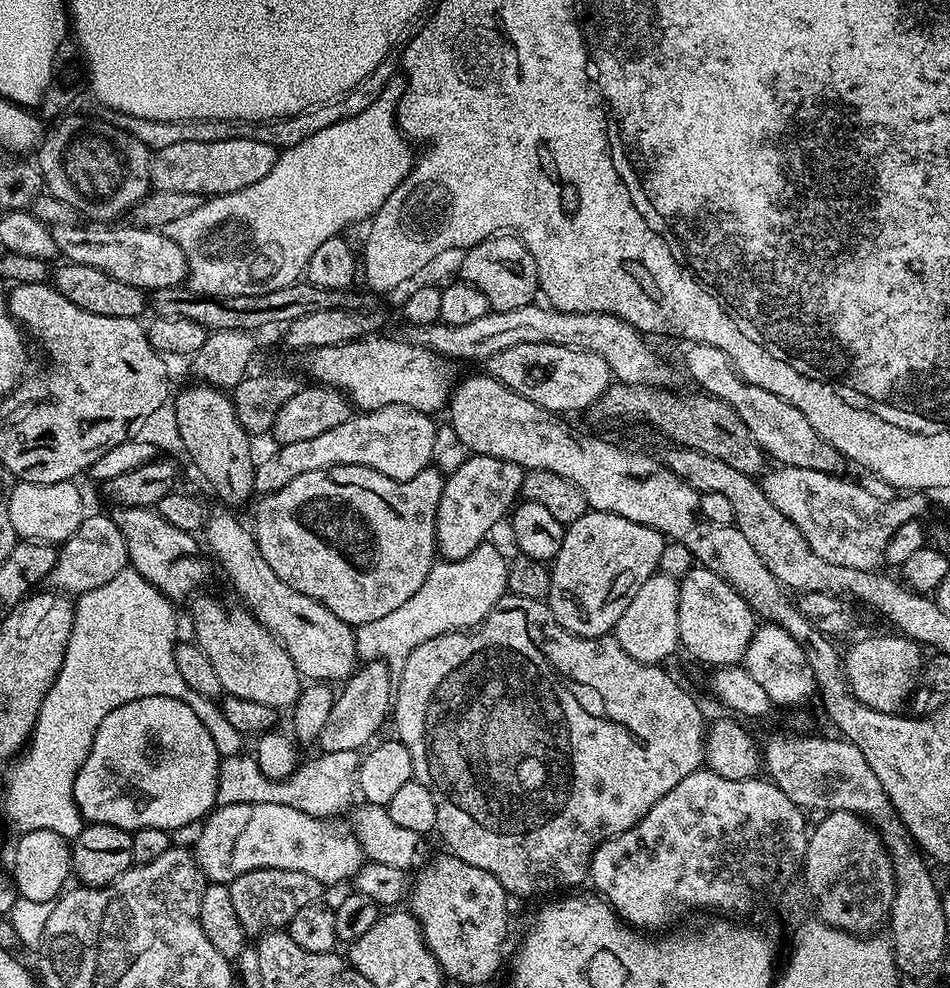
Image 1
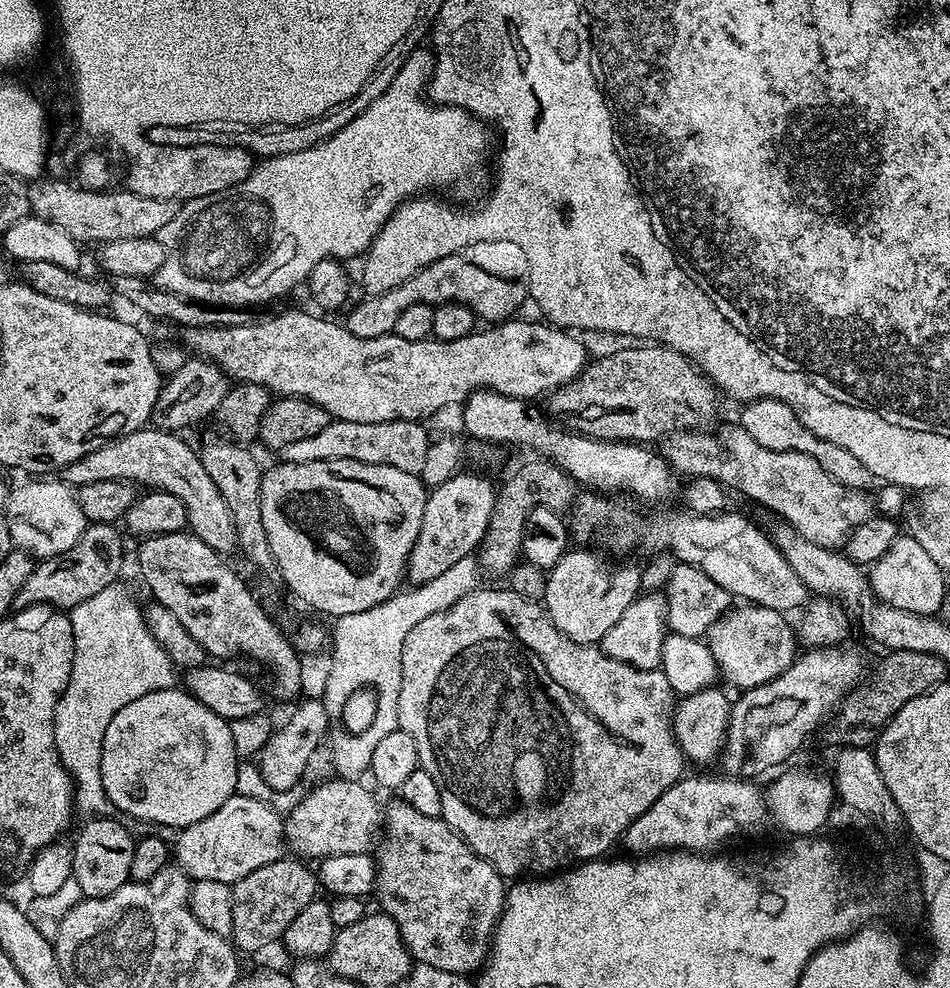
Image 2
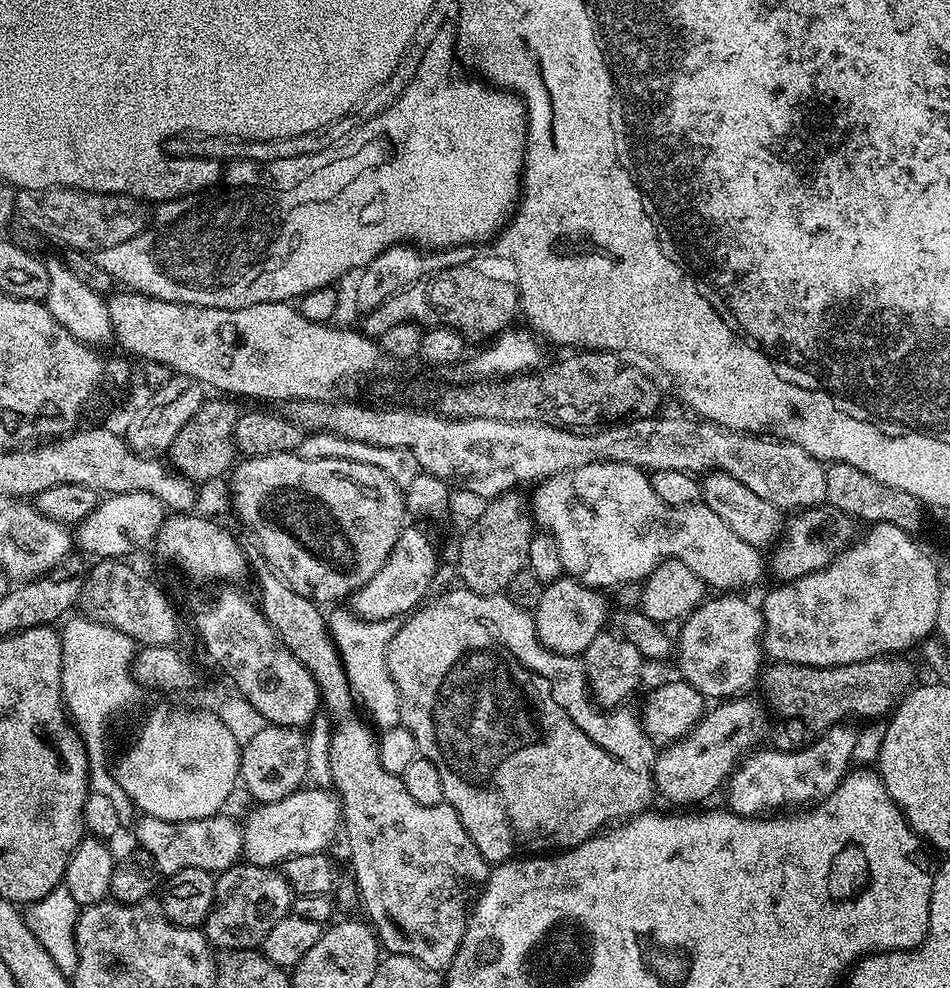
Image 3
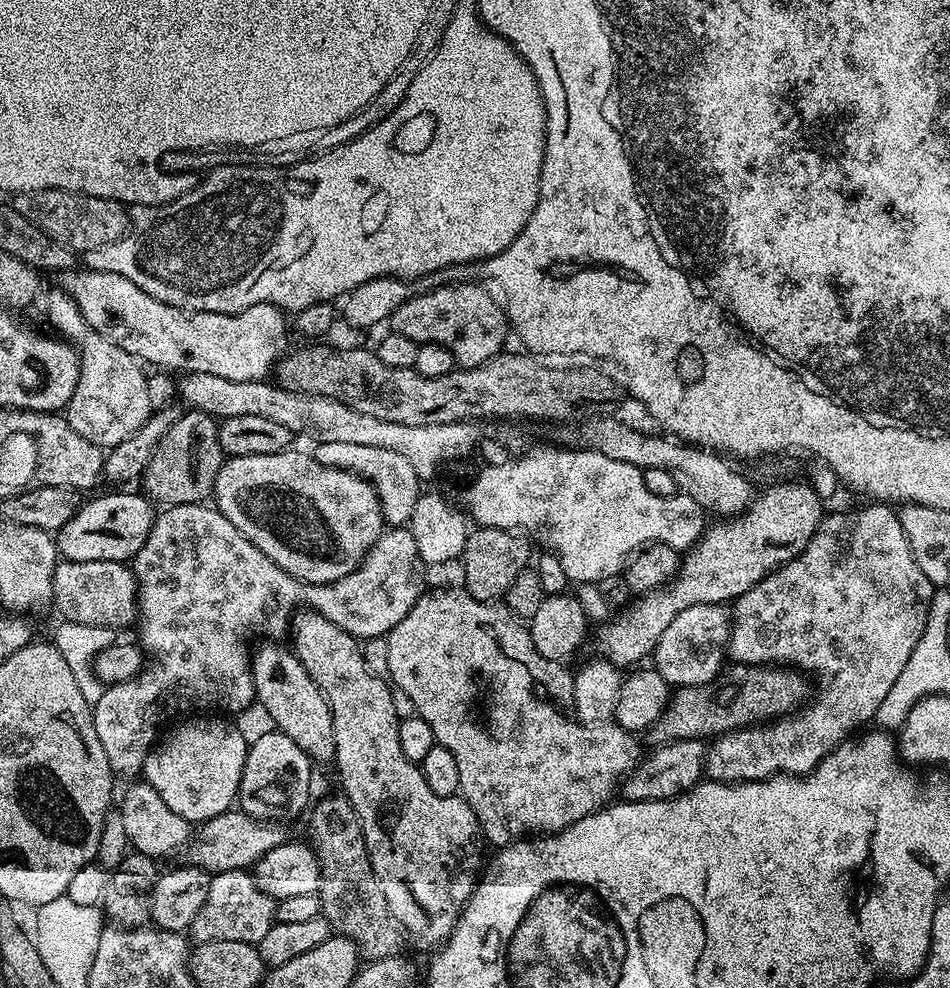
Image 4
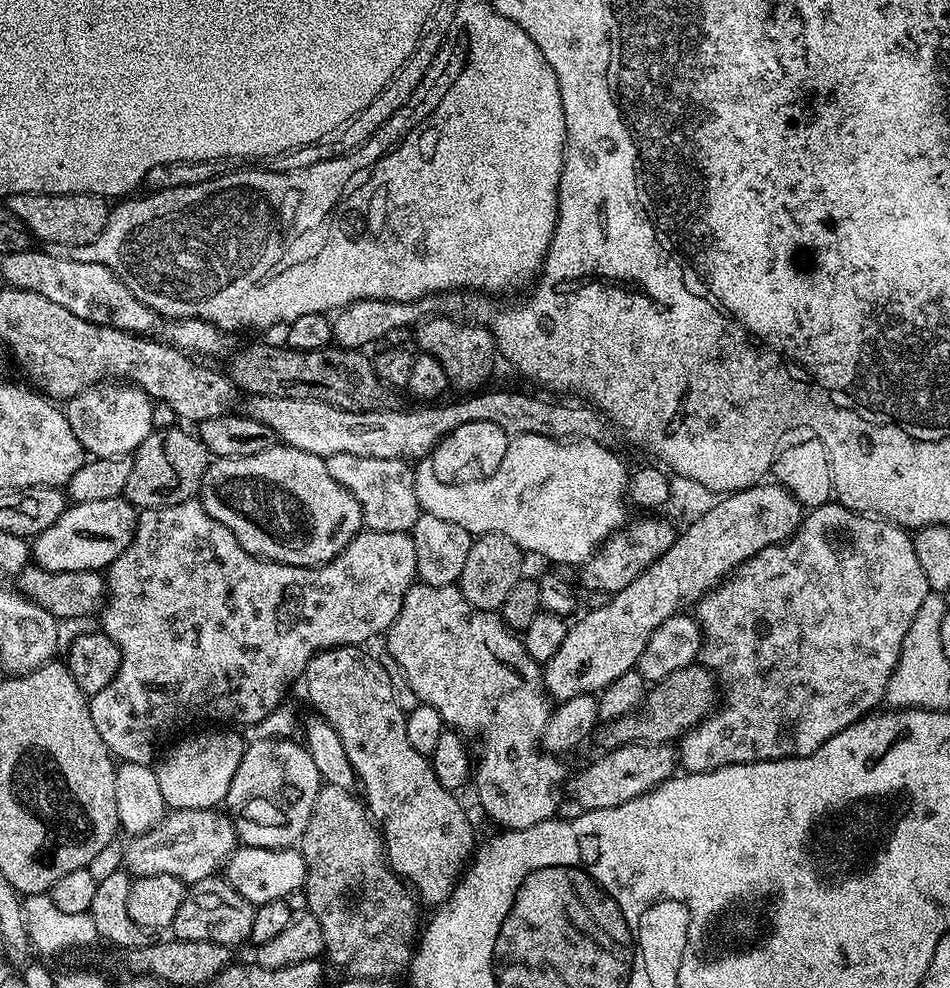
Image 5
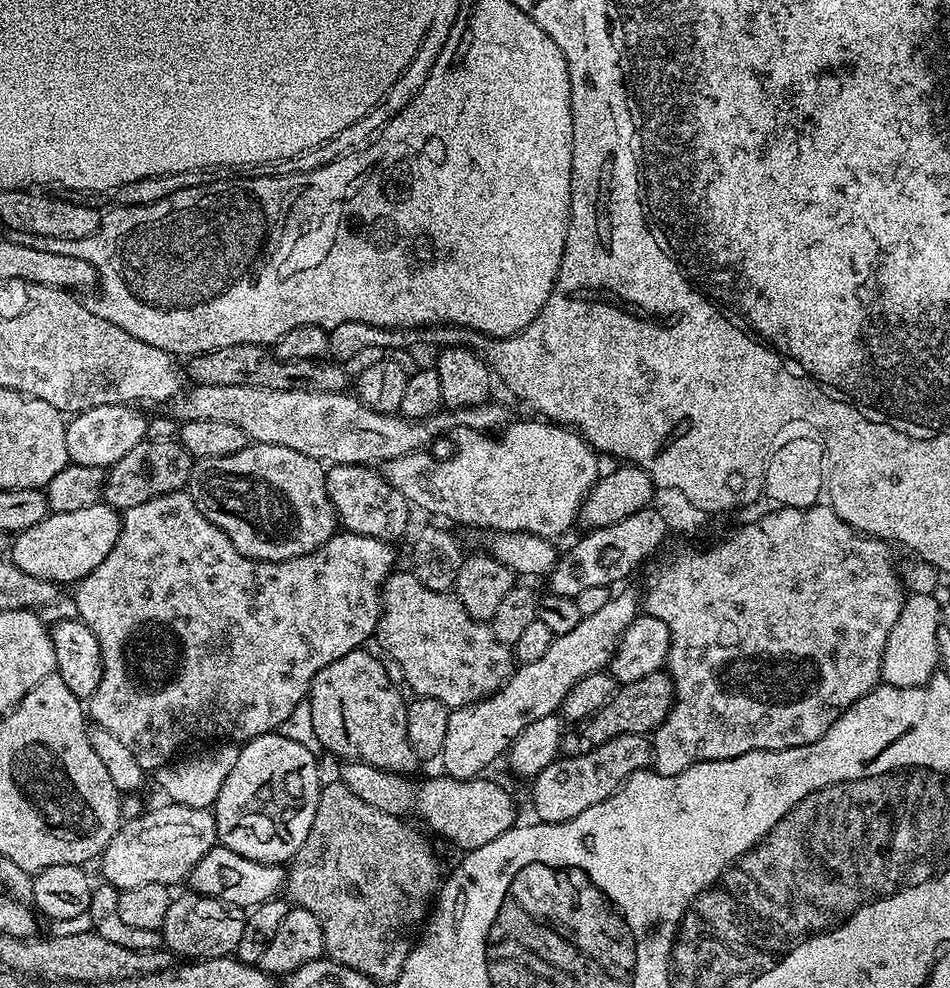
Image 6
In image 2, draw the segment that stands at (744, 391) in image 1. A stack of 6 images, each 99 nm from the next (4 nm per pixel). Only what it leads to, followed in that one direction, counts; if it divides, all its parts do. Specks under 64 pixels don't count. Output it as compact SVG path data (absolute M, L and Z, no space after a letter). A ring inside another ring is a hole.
M749 400L741 408L744 409L740 412L739 427L744 428L746 434L750 434L754 442L758 442L758 446L766 446L766 450L806 454L814 458L814 462L818 462L818 466L822 466L822 470L826 470L826 474L830 474L834 482L847 488L864 490L867 489L868 483L873 483L874 477L870 474L870 470L866 470L866 466L862 466L862 462L858 462L854 454L850 454L850 450L842 446L834 446L834 442L826 442L810 430L806 430L806 426L802 426L794 410L783 404L781 400Z

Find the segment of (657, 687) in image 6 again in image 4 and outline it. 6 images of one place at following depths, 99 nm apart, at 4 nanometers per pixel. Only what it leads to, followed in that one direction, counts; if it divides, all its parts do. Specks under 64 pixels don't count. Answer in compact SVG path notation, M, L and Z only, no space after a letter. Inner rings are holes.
M745 664L735 670L736 676L724 674L708 684L677 687L658 722L654 722L646 733L649 745L659 746L675 740L704 740L732 732L735 728L760 726L797 711L809 699L809 677L791 666Z

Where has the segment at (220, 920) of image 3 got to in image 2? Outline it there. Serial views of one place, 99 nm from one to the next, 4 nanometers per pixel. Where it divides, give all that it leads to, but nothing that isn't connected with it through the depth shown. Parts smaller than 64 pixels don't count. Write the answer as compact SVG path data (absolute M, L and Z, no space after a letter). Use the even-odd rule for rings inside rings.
M281 858L254 870L254 874L246 874L237 884L231 885L232 889L232 935L231 943L241 953L256 952L259 948L268 948L272 943L283 937L286 926L306 906L318 896L318 876L315 871L307 868L305 861L300 858Z

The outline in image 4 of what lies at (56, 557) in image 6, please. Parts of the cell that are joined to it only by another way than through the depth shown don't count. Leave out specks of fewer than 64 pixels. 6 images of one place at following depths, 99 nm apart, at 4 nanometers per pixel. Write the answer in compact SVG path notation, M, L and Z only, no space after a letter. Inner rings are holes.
M108 490L105 496L85 499L80 509L55 533L56 551L63 559L74 562L102 562L103 560L131 561L142 550L152 529L154 504L139 491Z

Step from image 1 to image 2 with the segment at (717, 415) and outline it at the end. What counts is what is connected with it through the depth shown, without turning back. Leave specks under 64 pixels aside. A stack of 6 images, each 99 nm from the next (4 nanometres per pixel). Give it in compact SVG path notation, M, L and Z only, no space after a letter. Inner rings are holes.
M636 346L640 348L620 348L617 352L612 352L609 356L600 356L596 361L585 363L584 369L569 382L563 384L561 388L557 388L555 392L547 397L546 412L549 417L555 418L563 427L581 435L591 436L594 440L614 440L617 442L659 442L664 437L669 436L672 432L694 432L697 430L707 429L716 420L716 396L717 389L711 380L700 371L697 365L693 364L687 356L680 352L674 351L672 348L663 346Z

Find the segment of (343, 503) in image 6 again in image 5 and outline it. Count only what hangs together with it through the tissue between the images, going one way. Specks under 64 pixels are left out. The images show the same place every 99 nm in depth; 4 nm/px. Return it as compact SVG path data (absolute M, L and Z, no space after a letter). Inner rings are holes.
M334 454L327 457L326 470L330 470L334 482L354 494L362 510L365 529L373 532L411 533L414 522L422 515L414 490L416 474L409 461L366 458L358 454Z

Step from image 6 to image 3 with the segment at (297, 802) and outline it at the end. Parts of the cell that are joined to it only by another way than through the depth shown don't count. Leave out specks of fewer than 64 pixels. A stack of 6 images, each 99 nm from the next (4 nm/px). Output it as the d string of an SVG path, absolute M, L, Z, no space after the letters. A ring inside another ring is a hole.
M268 724L254 735L254 738L242 744L239 774L242 788L244 786L245 790L256 799L257 805L273 804L300 791L309 779L307 749L308 741L301 729Z

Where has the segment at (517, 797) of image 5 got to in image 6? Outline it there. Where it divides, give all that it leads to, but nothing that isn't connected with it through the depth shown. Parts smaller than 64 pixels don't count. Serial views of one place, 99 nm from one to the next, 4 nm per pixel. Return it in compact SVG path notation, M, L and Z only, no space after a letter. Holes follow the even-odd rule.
M411 570L400 571L393 571L384 583L380 622L374 636L377 641L380 639L385 654L404 671L404 680L416 691L415 695L440 700L451 710L497 692L514 671L514 656L509 645L498 642L491 627L483 620L475 620L455 594L430 590L430 586L418 582Z

